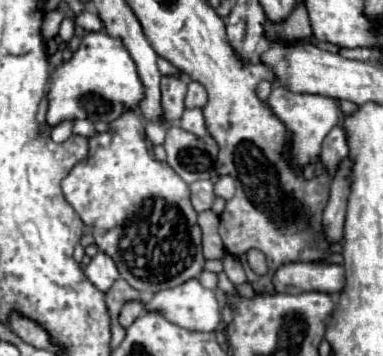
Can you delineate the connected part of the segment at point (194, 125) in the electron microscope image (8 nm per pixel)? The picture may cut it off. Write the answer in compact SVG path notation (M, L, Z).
M184 109L180 121L178 121L178 127L184 129L184 131L190 131L198 137L206 135L206 125L204 125L204 115L202 115L202 109Z

